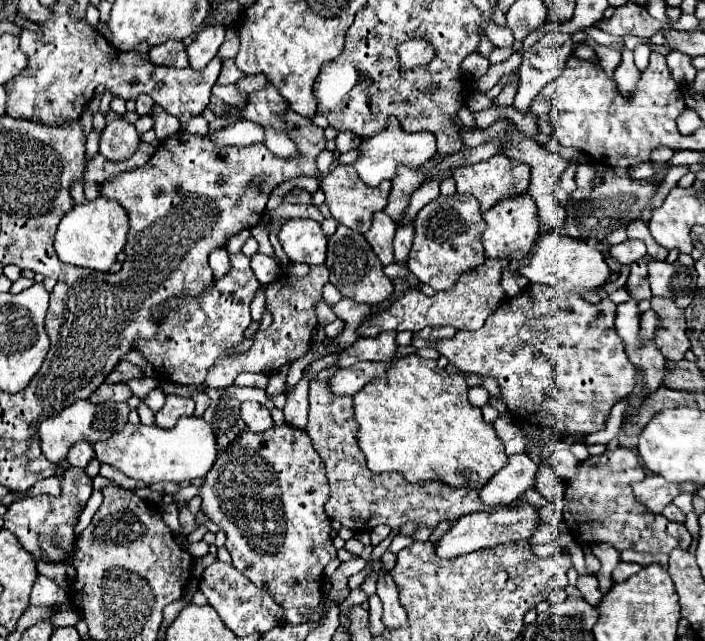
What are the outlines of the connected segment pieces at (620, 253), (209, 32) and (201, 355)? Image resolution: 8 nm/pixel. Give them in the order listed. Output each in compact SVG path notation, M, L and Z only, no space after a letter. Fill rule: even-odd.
M627 239L627 241L621 243L621 245L613 245L609 253L611 253L611 257L617 259L619 263L631 265L631 263L635 263L637 259L643 259L643 257L645 257L645 243L639 241L639 239Z
M223 25L219 27L205 27L201 33L195 35L193 43L185 49L189 57L189 67L191 69L201 69L205 67L217 53L217 49L223 45L225 39L225 29Z
M235 253L235 255L229 255L229 261L231 261L229 273L223 275L221 279L215 279L213 289L209 289L209 293L205 293L203 297L171 297L169 305L161 305L159 309L155 309L153 321L157 321L157 327L159 327L157 337L153 341L137 339L133 343L133 349L141 351L141 355L155 367L159 377L179 383L179 385L201 385L207 377L209 367L223 359L229 359L229 355L225 355L225 351L243 341L243 331L251 323L249 307L251 307L251 301L253 301L257 289L261 287L261 283L257 281L257 277L253 277L247 255Z

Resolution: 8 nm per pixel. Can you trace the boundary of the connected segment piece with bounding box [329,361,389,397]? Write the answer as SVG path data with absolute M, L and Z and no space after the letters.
M369 361L355 363L353 367L347 367L347 369L337 369L337 373L329 381L331 391L335 395L353 397L369 381L373 381L377 377L383 377L383 373L387 373L387 369L389 369L387 363L369 363Z

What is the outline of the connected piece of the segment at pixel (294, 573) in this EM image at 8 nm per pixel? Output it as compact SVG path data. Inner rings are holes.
M287 423L283 425L273 425L271 429L263 431L263 433L253 433L251 429L245 429L227 449L219 451L219 457L215 461L215 465L211 467L211 471L207 473L203 485L199 487L199 497L201 497L201 511L215 523L219 525L221 531L227 533L227 551L231 553L233 557L233 567L239 569L255 587L259 589L265 589L265 591L271 591L277 601L285 607L285 615L283 615L283 623L307 623L307 615L311 613L311 609L315 609L319 603L321 603L321 579L323 579L323 569L325 565L337 557L337 549L333 547L333 541L331 541L331 521L325 513L325 503L329 499L329 483L327 483L327 477L325 477L325 467L323 467L323 461L321 457L315 453L315 449L311 447L311 441L309 441L309 435L305 433L305 429L297 429L297 427L291 427Z

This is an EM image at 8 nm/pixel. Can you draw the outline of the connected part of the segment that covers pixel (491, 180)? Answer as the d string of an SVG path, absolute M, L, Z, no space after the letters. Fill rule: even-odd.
M495 155L495 157L491 157L489 161L483 161L483 163L459 167L459 169L453 171L453 177L457 181L457 193L473 195L481 203L483 213L489 211L497 201L523 195L529 189L529 167L519 163L519 161L509 159L505 155Z

